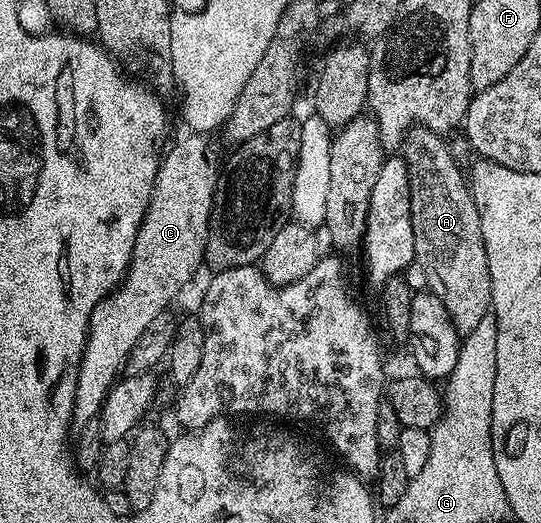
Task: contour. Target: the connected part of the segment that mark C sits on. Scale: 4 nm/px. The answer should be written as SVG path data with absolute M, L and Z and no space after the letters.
M185 133L185 136L183 136L173 148L170 146L168 150L164 152L161 168L157 170L155 185L153 186L153 192L149 198L149 204L147 205L147 213L143 217L143 221L139 225L139 233L135 237L135 249L133 250L131 261L129 262L129 271L125 274L125 279L116 291L110 291L105 298L98 301L89 318L89 332L87 333L87 341L85 342L83 357L81 358L81 364L79 365L79 377L77 378L77 384L75 385L75 405L73 406L74 424L84 425L91 423L100 416L101 406L105 404L107 393L112 389L114 383L117 382L119 376L122 374L125 366L125 359L131 353L131 349L135 348L135 343L138 341L139 337L143 336L143 331L147 329L147 325L149 325L155 317L158 317L159 314L164 311L169 311L171 307L169 302L171 302L172 299L192 281L193 274L195 274L197 270L202 270L203 260L205 258L205 242L209 236L209 218L213 215L213 196L217 193L217 184L219 182L219 163L217 167L217 155L213 152L212 145L205 139L208 138L201 133Z

